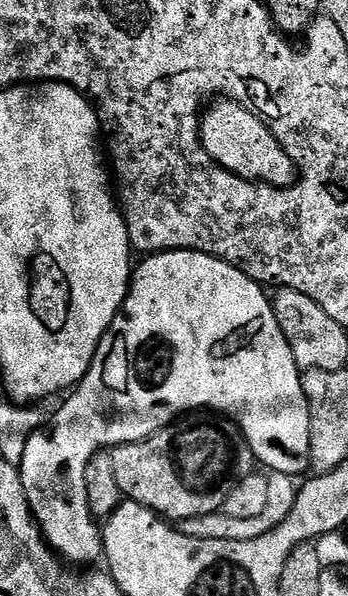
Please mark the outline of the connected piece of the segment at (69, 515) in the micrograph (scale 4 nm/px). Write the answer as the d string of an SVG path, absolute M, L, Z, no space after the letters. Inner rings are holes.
M165 250L162 254L144 257L142 261L140 266L138 263L134 267L131 287L127 289L123 307L117 312L113 324L105 332L105 336L93 356L93 364L89 368L89 372L79 381L79 385L66 395L66 398L68 397L67 403L52 418L50 416L46 425L29 436L24 459L17 467L31 515L34 516L44 538L47 539L48 546L59 555L60 559L66 560L68 563L95 562L103 558L102 537L83 538L83 514L85 518L83 481L85 480L85 468L89 468L89 460L93 460L93 456L104 448L114 448L130 442L145 440L192 412L214 412L216 415L226 416L230 419L237 427L238 433L247 439L254 461L258 465L260 462L261 465L268 466L266 468L268 471L276 474L300 476L299 474L306 475L311 470L311 421L309 420L309 404L303 391L301 371L293 360L293 352L277 324L272 299L268 295L267 298L263 295L265 293L264 287L249 276L242 274L237 268L230 266L228 262L222 262L220 258L192 250Z

